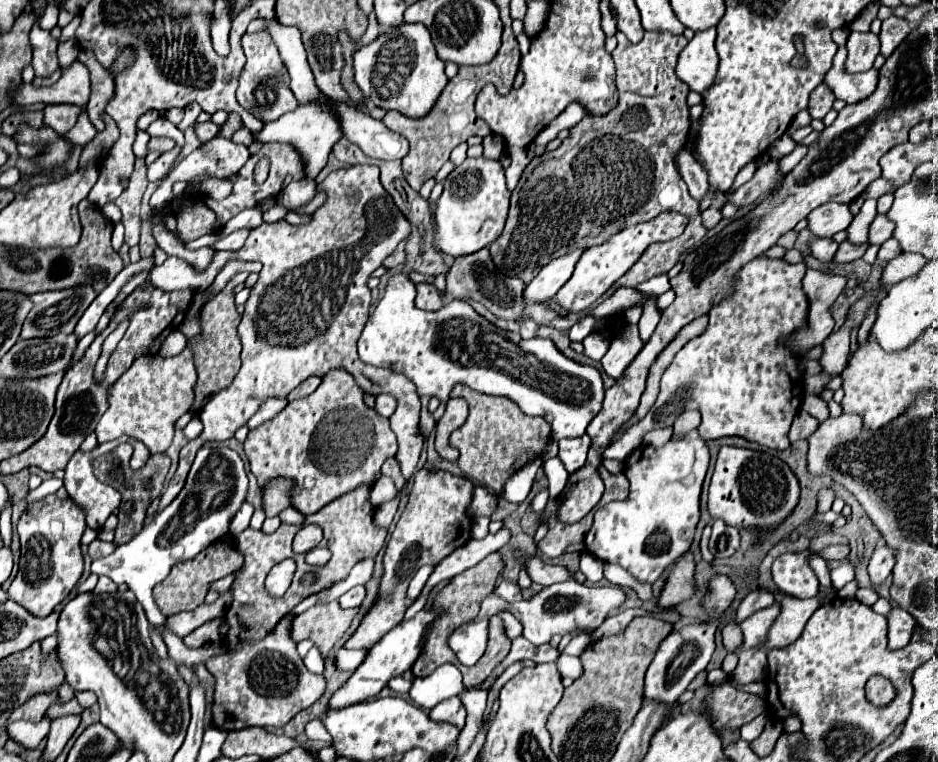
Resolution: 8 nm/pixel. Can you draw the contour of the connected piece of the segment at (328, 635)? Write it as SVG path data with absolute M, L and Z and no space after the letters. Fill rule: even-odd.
M333 601L329 605L311 607L309 611L301 613L293 619L291 635L295 637L295 641L311 639L319 647L319 651L325 659L327 653L331 651L331 647L349 629L349 625L351 625L353 617L359 613L359 609L361 607L343 609L339 605L339 601Z

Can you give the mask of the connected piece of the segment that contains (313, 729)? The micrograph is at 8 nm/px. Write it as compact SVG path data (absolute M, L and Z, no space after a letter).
M315 718L308 722L304 728L305 735L312 740L333 742L331 735L323 726L320 718Z

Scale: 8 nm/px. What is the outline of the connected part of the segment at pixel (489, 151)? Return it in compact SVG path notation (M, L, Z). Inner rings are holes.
M491 133L491 135L487 135L485 139L483 139L483 149L485 149L485 157L491 157L491 159L499 159L501 155L503 155L503 151L505 151L505 141L499 137L499 135L495 135L495 133Z

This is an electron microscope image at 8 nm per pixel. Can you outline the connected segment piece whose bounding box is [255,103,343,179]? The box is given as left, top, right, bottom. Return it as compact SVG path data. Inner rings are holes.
M311 103L311 105L299 105L299 109L295 109L291 113L285 113L277 121L265 123L263 133L259 133L259 137L255 137L255 139L263 141L263 143L277 141L277 143L291 145L299 153L299 157L303 161L305 175L311 177L311 179L315 179L317 173L325 167L327 157L329 157L335 141L339 141L339 137L343 137L343 133L339 129L337 117L331 111L327 111L325 107L321 107L317 103Z

